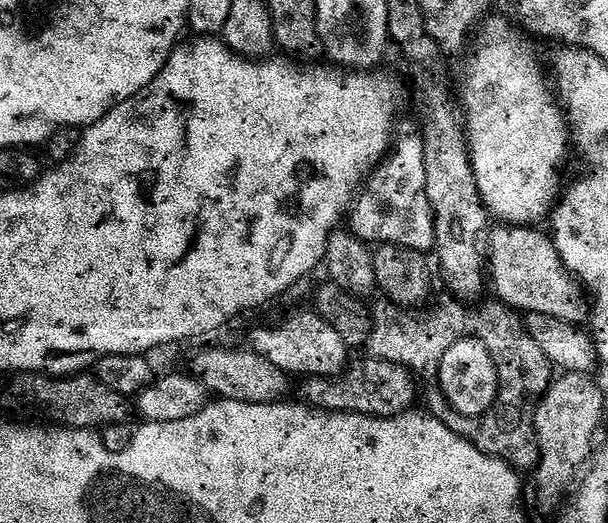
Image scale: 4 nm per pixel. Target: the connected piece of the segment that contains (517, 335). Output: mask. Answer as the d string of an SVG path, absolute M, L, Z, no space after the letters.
M379 300L371 308L372 328L365 343L366 350L371 351L369 353L376 359L402 364L418 377L433 380L437 377L445 350L464 336L476 336L485 342L496 366L499 398L507 398L510 393L515 398L542 395L552 381L553 365L526 331L522 315L498 300L491 300L478 311L465 310L462 301L450 301L437 307L425 320L419 322L411 317L414 315L405 315L402 311L391 309L388 301Z

